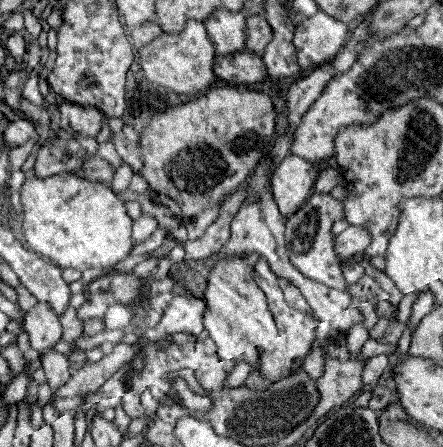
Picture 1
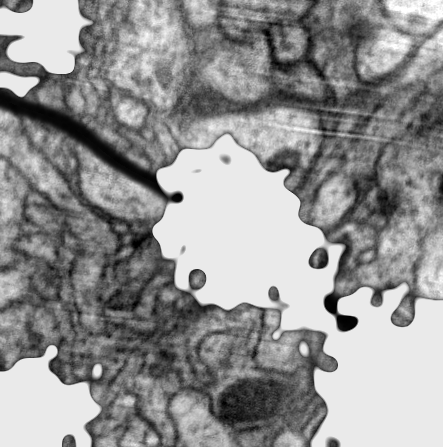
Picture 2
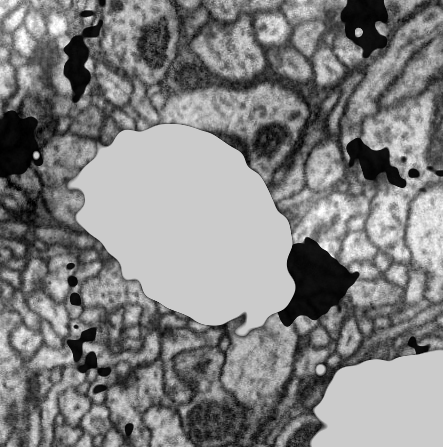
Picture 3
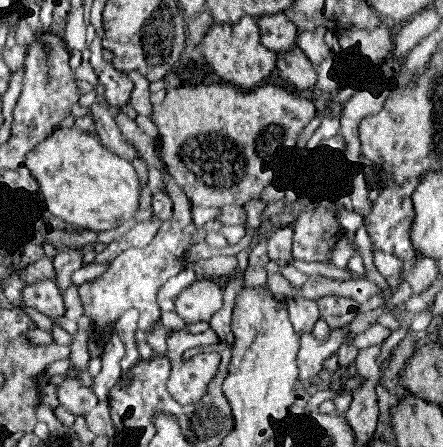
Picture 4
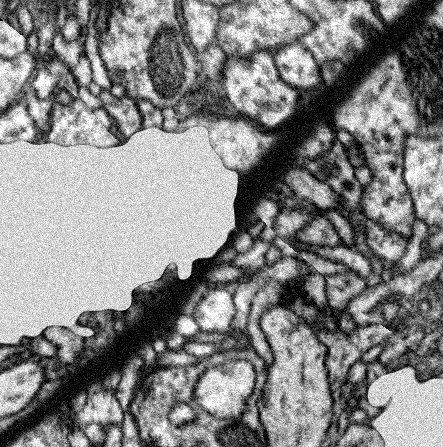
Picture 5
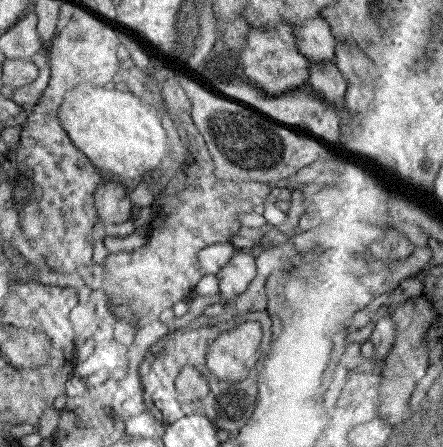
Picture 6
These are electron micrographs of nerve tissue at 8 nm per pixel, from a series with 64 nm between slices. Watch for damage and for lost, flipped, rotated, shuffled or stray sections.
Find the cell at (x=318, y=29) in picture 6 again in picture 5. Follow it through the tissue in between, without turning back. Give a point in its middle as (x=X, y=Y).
(x=296, y=64)

